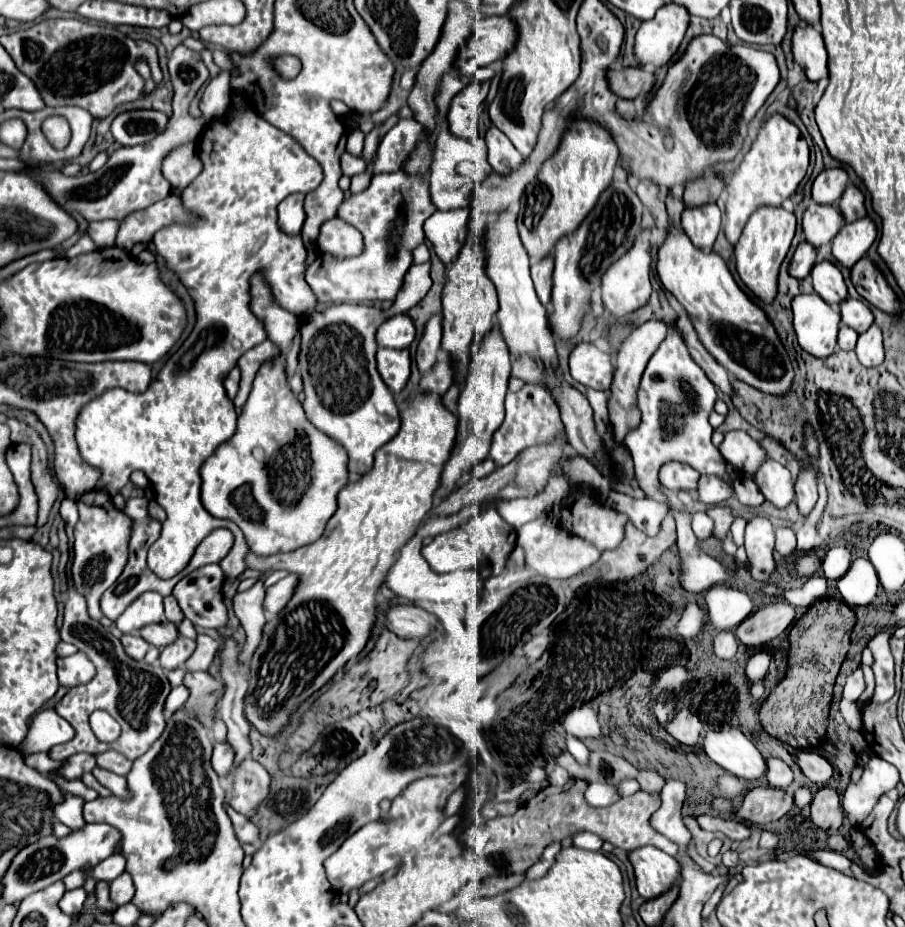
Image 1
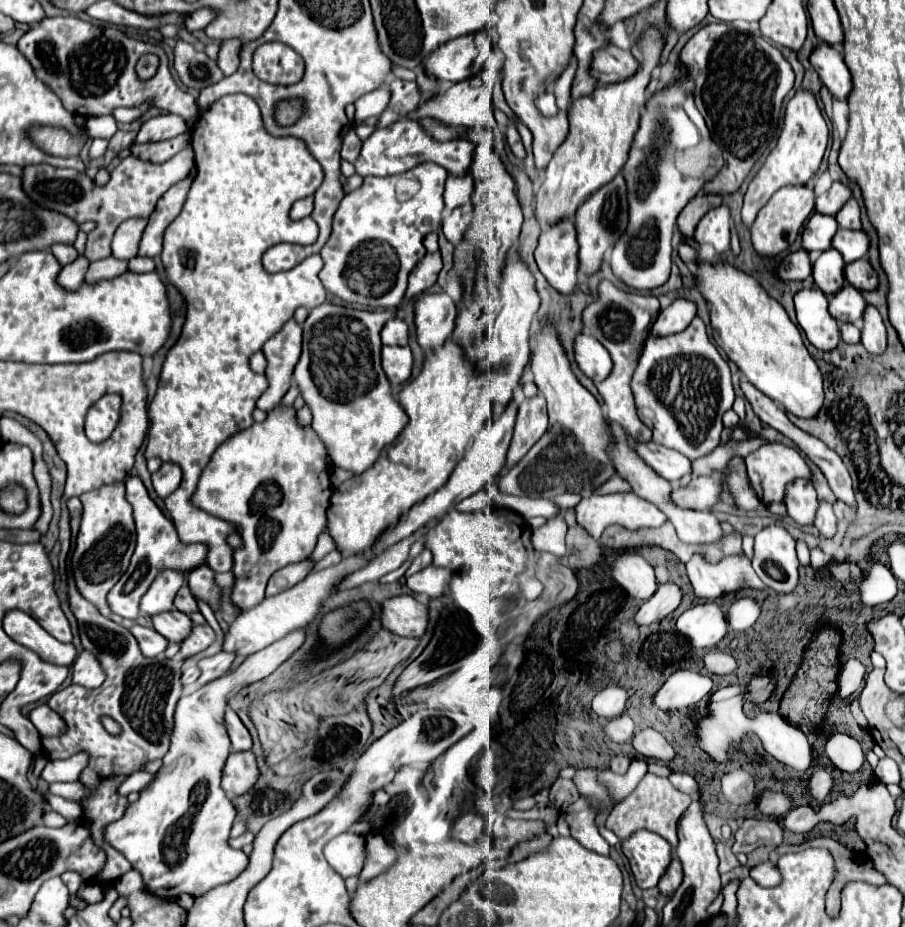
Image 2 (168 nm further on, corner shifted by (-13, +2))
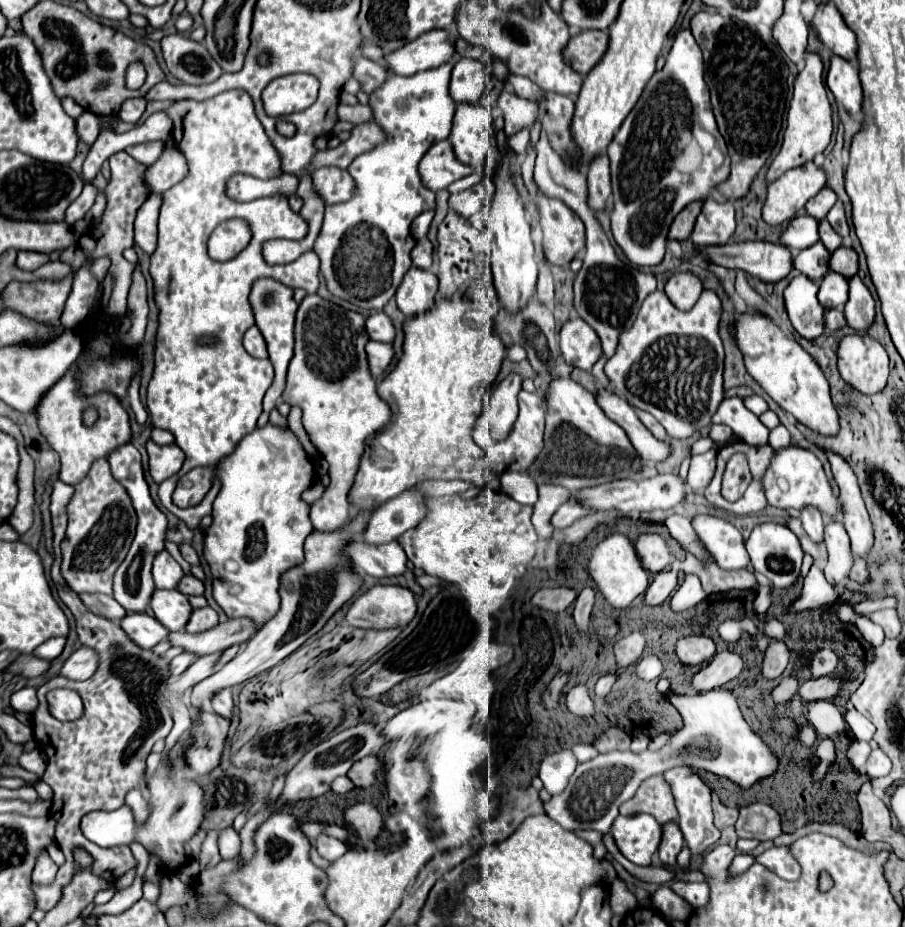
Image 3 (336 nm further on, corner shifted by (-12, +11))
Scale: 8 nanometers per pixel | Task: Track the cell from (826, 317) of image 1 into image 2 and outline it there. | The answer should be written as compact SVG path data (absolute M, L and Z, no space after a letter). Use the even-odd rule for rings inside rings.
M801 289L795 293L797 323L805 331L811 345L831 351L839 343L839 323L829 315L829 299L821 289Z

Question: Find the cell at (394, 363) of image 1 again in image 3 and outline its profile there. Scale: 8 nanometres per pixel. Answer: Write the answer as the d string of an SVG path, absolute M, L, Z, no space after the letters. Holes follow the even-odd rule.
M370 340L368 342L368 362L370 362L372 376L376 376L376 378L382 376L390 368L394 356L396 356L396 352L394 352L392 344Z

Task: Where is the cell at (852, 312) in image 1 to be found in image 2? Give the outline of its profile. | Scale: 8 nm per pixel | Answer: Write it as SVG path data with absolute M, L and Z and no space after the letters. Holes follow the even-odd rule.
M845 283L833 297L829 297L829 313L837 323L861 325L863 309L867 307L863 295L849 283Z

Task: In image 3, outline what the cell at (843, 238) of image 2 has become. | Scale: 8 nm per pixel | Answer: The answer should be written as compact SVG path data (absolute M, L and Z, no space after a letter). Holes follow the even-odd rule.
M826 218L820 220L820 242L822 242L830 252L834 252L836 248L844 246L842 236L840 236L832 226L830 226L830 222L828 222Z

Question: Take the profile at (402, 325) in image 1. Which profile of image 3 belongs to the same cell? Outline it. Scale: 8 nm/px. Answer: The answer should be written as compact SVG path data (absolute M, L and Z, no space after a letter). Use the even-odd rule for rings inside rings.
M374 312L372 316L368 316L366 332L372 340L378 340L378 342L392 342L396 338L392 318L386 312Z

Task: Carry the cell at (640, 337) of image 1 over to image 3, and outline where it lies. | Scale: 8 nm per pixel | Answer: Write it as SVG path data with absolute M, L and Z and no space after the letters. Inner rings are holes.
M676 272L668 282L666 282L666 288L664 288L668 300L674 304L674 308L680 308L682 312L688 312L700 292L702 292L702 282L698 276L690 274L690 272Z

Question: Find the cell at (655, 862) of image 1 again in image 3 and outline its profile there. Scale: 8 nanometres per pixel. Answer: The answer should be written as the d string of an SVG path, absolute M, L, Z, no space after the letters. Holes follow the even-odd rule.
M636 814L636 816L618 816L612 824L612 836L616 840L618 850L638 866L650 866L652 854L658 850L662 840L662 826L650 814Z

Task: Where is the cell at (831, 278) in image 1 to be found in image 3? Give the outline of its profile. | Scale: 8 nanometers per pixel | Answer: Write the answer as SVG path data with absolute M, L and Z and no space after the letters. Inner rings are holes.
M818 242L794 256L794 268L802 270L810 280L820 282L826 272L830 272L830 252L824 248L822 242Z

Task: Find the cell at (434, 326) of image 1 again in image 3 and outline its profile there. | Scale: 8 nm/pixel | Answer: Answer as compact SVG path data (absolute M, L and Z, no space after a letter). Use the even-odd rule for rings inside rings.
M410 268L408 276L404 276L404 284L400 284L396 292L396 304L404 312L404 316L414 318L424 312L430 312L436 306L438 294L438 278L430 270Z

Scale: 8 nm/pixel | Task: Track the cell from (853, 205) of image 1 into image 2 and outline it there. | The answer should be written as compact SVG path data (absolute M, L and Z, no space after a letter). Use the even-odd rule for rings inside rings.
M849 199L849 201L843 205L843 209L835 215L835 219L837 219L837 223L839 223L843 229L853 229L853 231L857 231L857 229L861 229L861 219L859 219L859 215L861 215L861 211L859 211L857 201L855 201L855 199Z

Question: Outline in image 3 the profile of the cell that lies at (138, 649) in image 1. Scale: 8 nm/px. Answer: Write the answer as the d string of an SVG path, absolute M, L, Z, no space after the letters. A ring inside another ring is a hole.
M138 612L138 614L126 614L120 620L120 626L140 648L154 648L158 642L162 642L168 636L168 630L150 614Z

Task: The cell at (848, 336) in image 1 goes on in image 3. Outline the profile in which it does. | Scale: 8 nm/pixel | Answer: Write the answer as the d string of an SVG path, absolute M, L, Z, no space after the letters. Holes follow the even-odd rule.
M836 308L836 310L828 310L826 312L826 328L828 330L840 330L846 326L846 318L844 318L844 312L842 308Z

